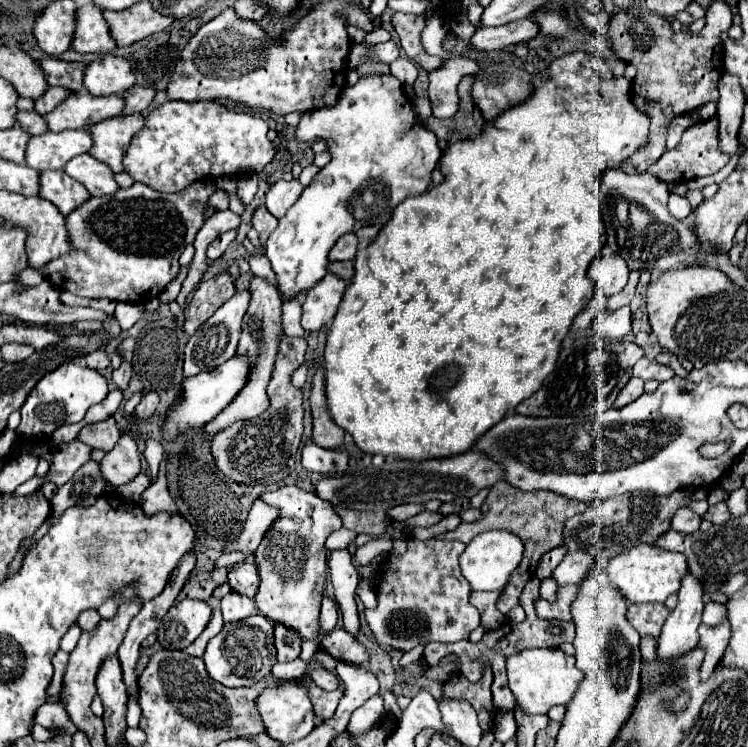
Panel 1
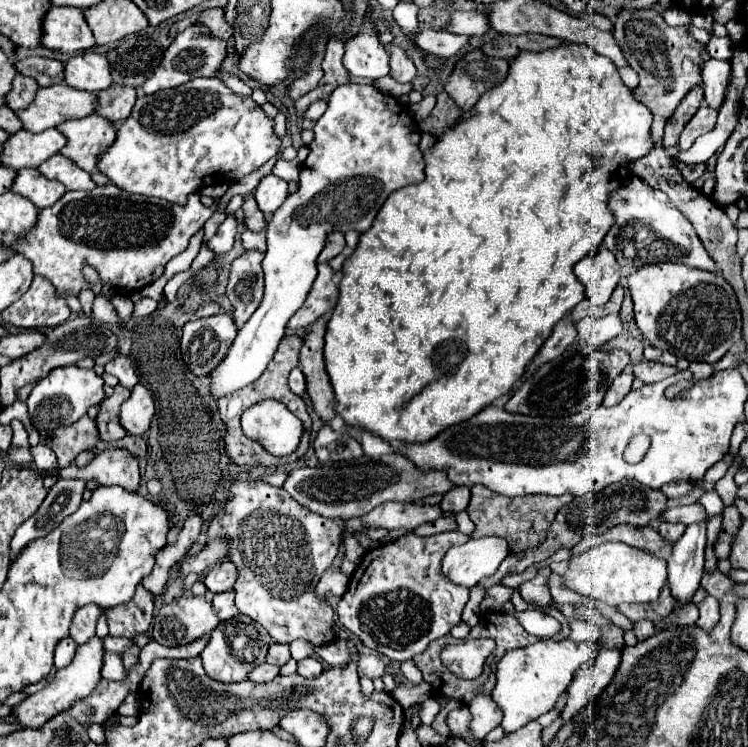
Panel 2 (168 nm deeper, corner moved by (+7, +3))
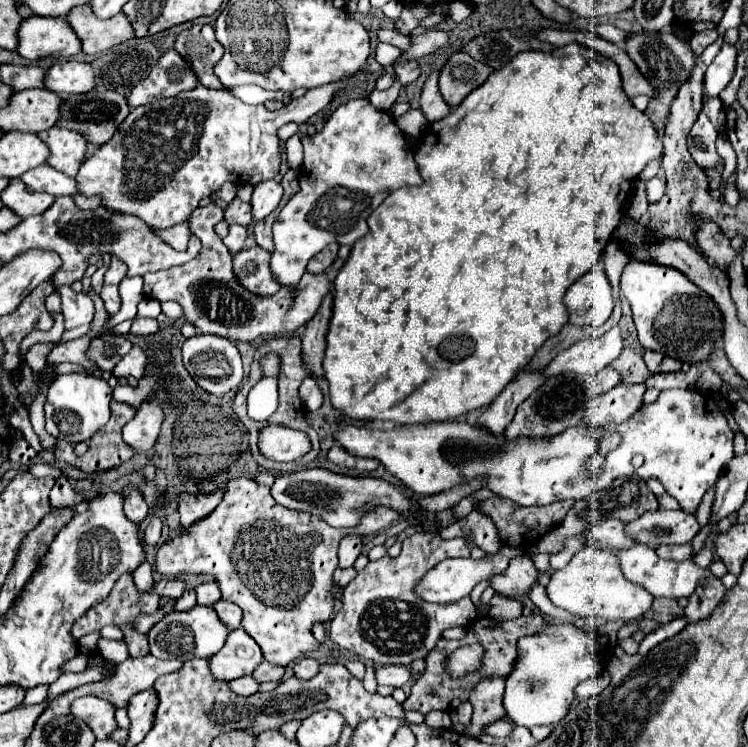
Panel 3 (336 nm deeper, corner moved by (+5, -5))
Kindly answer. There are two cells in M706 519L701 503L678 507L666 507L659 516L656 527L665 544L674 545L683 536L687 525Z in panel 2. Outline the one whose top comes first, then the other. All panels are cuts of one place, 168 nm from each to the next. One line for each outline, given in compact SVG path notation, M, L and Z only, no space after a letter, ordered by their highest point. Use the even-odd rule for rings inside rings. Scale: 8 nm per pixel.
M698 502L693 505L666 507L661 512L657 522L678 523L687 526L705 519L705 509Z
M657 522L659 535L665 544L674 545L683 536L686 526L678 523Z

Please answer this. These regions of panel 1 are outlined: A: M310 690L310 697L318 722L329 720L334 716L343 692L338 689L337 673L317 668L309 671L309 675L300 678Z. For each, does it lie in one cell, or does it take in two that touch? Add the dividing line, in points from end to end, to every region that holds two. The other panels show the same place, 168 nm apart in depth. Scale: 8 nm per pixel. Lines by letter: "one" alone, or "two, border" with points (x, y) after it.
A: two, border (309, 675), (319, 687), (327, 691), (337, 689)

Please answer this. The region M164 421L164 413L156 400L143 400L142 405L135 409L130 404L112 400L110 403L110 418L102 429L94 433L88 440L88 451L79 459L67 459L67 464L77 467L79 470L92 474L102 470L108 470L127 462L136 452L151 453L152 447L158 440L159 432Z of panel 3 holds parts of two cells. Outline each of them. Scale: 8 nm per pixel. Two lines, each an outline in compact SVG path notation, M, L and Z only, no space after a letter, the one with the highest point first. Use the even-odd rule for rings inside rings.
M143 400L135 415L122 428L122 439L138 453L151 453L158 440L164 413L156 400Z
M112 400L110 403L110 418L102 429L94 433L88 440L88 451L79 459L67 459L67 464L79 470L92 474L108 470L127 462L136 451L122 439L122 428L134 417L136 409L130 404Z

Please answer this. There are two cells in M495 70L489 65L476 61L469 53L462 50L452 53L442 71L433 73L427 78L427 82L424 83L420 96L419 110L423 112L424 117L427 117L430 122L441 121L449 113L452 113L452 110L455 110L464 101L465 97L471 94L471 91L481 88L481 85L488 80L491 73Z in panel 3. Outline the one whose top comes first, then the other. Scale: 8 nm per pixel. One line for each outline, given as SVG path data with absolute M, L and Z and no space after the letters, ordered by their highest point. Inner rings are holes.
M452 53L438 74L438 89L451 110L488 80L496 69L473 59L469 53Z
M435 72L427 78L420 96L419 110L430 122L441 121L449 113L452 113L438 89L438 74L438 72Z

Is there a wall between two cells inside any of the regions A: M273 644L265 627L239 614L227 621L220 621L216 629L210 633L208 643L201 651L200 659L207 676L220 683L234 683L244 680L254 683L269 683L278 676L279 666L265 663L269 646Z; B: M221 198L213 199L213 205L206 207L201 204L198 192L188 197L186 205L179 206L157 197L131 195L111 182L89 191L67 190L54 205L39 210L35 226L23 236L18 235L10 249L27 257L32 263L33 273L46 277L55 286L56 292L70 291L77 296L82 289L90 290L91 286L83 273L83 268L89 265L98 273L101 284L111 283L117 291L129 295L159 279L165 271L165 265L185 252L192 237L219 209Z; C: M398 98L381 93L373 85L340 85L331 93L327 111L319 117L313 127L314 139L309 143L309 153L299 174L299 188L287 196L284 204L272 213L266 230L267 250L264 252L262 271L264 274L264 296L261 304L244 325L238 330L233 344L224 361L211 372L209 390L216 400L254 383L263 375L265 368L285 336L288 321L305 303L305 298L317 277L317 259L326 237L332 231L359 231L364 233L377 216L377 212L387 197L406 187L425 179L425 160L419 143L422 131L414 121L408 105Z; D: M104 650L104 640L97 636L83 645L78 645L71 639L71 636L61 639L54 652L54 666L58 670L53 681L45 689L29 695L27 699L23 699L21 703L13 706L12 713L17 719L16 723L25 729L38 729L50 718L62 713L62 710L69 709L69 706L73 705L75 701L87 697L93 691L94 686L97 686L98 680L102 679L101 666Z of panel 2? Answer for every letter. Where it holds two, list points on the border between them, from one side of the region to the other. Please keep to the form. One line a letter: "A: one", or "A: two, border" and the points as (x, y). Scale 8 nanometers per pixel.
A: two, border (264, 663), (256, 664), (245, 675), (246, 679)
B: one
C: one
D: two, border (78, 645), (72, 661), (58, 669)

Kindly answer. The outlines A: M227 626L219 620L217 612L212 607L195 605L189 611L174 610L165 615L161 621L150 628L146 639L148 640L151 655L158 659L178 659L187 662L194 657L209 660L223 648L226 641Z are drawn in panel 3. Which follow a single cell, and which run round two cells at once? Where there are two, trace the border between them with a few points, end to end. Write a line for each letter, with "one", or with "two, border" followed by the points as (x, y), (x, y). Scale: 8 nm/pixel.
A: one

